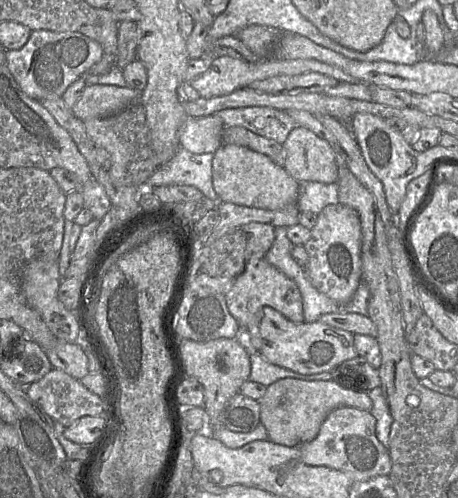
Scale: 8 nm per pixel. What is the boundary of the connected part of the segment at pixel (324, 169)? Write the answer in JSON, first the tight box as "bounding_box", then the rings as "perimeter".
{"bounding_box":[284,126,339,183],"perimeter":[[[304,126],[294,127],[286,141],[284,168],[299,183],[338,183],[339,169],[330,144]]]}

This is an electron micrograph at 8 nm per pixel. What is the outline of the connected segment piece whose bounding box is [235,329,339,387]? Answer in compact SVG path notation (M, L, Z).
M241 329L239 337L235 337L248 351L251 371L249 380L265 385L266 387L283 378L295 378L305 381L334 380L337 381L339 368L331 372L317 374L300 374L284 367L268 362L254 347L250 345L250 336Z

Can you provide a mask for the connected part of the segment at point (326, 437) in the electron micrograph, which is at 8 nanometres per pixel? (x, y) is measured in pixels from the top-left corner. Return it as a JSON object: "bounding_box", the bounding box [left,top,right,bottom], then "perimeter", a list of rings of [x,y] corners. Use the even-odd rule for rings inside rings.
{"bounding_box":[296,407,391,482],"perimeter":[[[338,407],[332,410],[323,421],[317,436],[301,445],[296,445],[301,452],[302,461],[310,466],[326,466],[347,473],[354,482],[365,481],[377,476],[389,475],[391,458],[387,449],[376,437],[376,419],[369,412],[354,407]]]}

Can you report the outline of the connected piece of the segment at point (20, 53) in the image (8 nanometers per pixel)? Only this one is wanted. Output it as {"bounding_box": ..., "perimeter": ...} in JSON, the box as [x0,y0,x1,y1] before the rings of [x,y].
{"bounding_box":[6,29,103,101],"perimeter":[[[42,29],[32,31],[27,43],[21,49],[6,51],[6,60],[9,71],[23,92],[35,100],[42,101],[47,97],[62,96],[67,88],[79,77],[84,76],[103,55],[102,45],[79,31],[55,32]]]}

